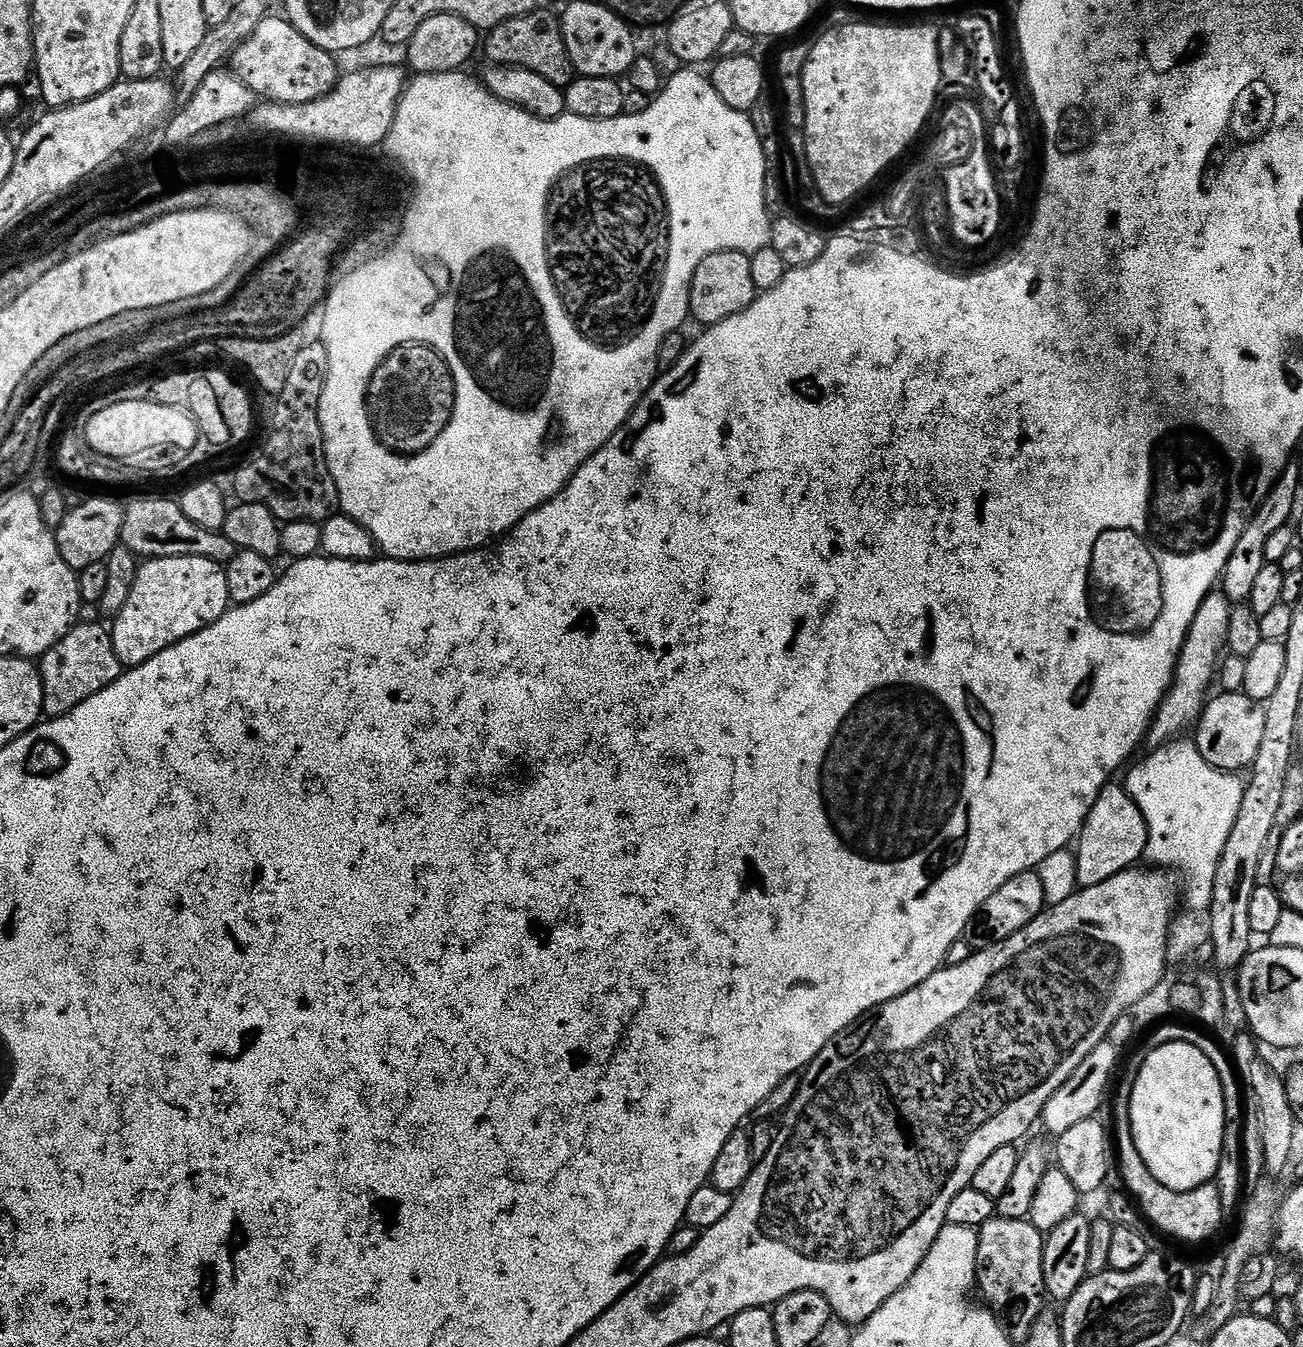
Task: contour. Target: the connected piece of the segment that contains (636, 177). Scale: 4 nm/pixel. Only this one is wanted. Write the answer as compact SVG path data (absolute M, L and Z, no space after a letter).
M607 156L607 157L591 157L588 160L580 160L575 166L570 166L569 170L560 172L557 181L549 184L544 194L544 265L548 267L548 280L552 280L552 292L556 292L556 300L560 300L560 309L564 311L564 316L568 316L568 324L572 324L572 332L576 332L576 336L580 336L580 340L584 340L584 344L588 344L589 348L595 348L596 351L605 353L624 352L625 349L631 349L632 344L639 340L640 335L648 329L648 324L644 324L644 320L648 320L648 314L654 310L658 291L656 284L660 284L660 268L664 268L664 235L668 233L668 207L664 201L664 194L660 190L660 183L656 181L652 174L652 169L647 168L644 164L636 164L632 160L628 160L625 156Z

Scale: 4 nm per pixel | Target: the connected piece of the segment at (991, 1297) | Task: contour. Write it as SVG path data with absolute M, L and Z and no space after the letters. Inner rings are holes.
M996 1214L978 1228L980 1241L976 1259L976 1284L979 1291L980 1288L984 1291L983 1303L989 1309L1029 1308L1032 1314L1041 1311L1040 1299L1046 1296L1042 1270L1046 1236L1032 1222L1028 1218L1015 1220ZM994 1264L998 1266L994 1268Z

